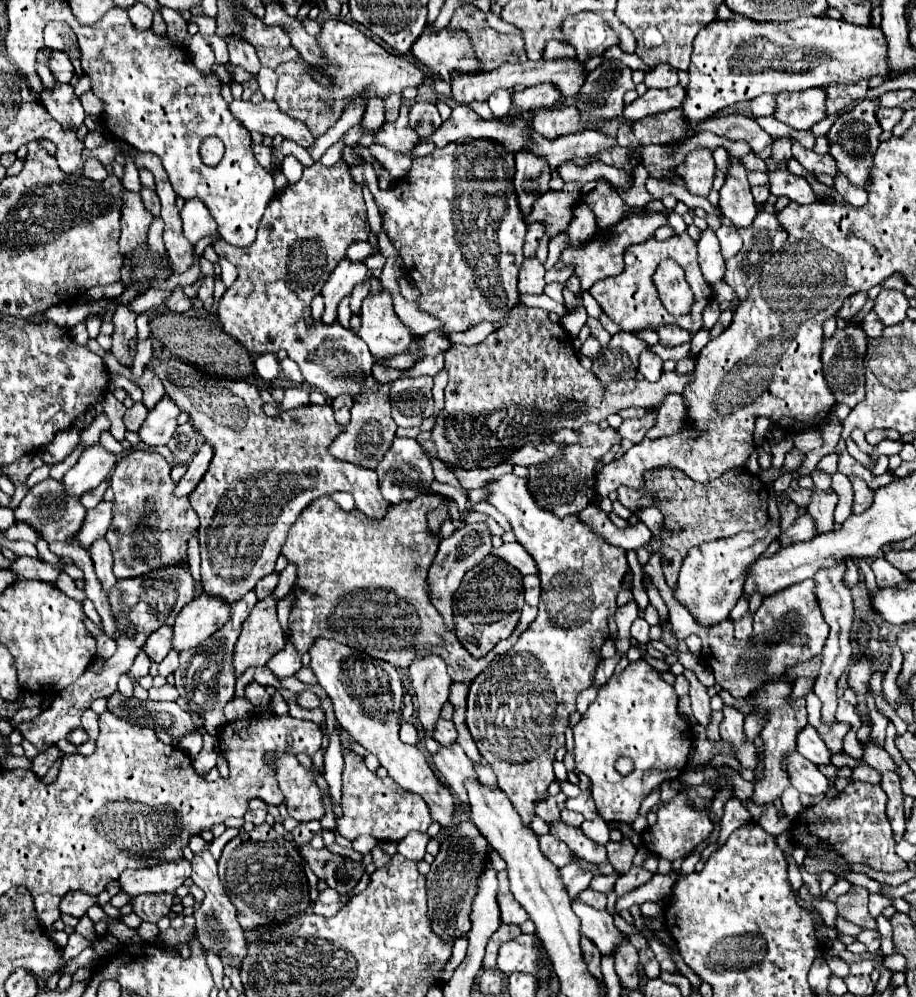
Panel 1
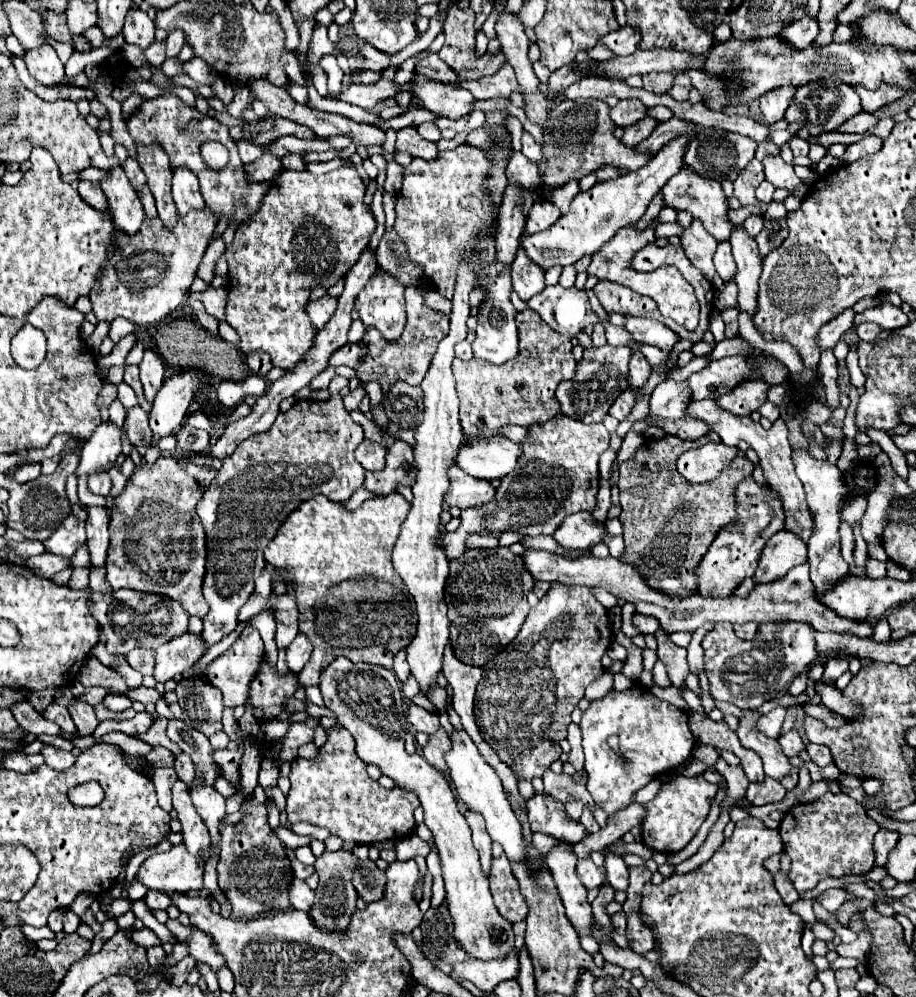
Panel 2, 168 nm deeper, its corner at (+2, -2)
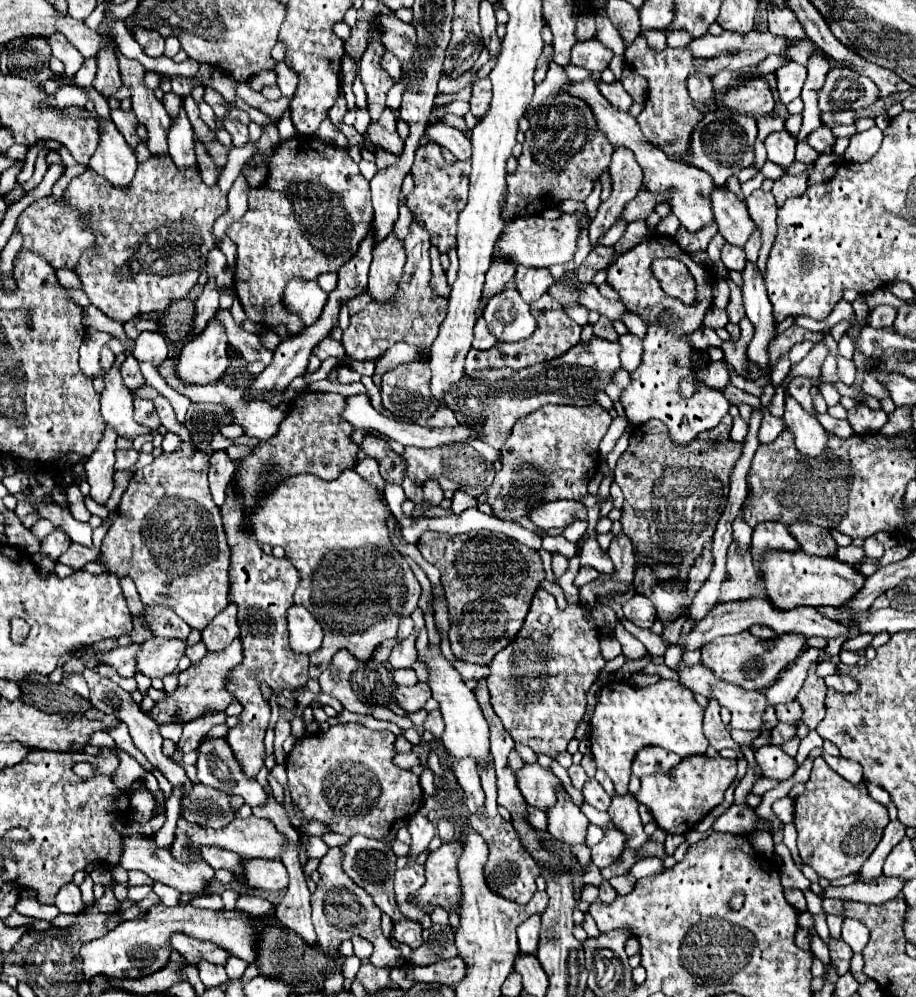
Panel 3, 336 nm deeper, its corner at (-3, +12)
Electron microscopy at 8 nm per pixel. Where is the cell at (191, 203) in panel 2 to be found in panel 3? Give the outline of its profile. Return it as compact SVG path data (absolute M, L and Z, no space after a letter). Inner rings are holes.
M180 110L178 116L172 118L172 126L168 132L168 148L174 164L178 168L186 168L196 164L194 156L194 132L188 122L186 110Z

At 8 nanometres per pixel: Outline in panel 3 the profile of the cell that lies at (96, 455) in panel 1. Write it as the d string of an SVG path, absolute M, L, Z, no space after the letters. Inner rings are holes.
M112 366L104 374L104 390L102 390L102 418L110 424L120 436L136 438L146 430L132 420L132 390L122 382L120 366Z

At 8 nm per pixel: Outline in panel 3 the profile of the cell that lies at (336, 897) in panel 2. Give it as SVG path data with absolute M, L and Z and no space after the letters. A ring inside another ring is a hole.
M340 848L328 850L328 854L320 860L318 872L320 872L320 882L318 882L310 902L312 902L312 922L314 922L314 930L318 934L318 942L320 942L322 950L336 950L340 942L360 936L374 944L374 952L370 956L372 966L378 966L378 968L402 966L406 962L402 952L396 946L392 946L388 936L382 934L382 928L380 928L382 910L378 910L378 906L372 902L368 892L360 890L360 886L356 886L344 874L344 870L340 866Z

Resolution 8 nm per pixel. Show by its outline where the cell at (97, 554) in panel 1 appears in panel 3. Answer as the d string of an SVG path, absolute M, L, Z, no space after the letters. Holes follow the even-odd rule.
M106 426L104 434L98 442L98 448L90 456L86 464L88 484L90 484L90 498L94 498L98 504L106 504L110 492L112 492L112 474L114 474L114 452L116 452L116 430Z

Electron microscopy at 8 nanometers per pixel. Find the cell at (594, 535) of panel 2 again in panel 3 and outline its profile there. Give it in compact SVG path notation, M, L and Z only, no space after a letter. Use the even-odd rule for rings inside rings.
M554 500L554 502L544 502L536 508L532 508L526 516L538 526L538 528L556 528L556 526L568 526L572 524L572 514L580 510L582 504L568 502L568 500Z

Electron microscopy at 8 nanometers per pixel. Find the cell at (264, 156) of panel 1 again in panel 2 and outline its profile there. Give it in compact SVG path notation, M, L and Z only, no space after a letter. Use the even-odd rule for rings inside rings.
M239 140L239 142L237 142L237 148L239 148L241 160L243 160L245 164L251 164L251 162L255 162L255 160L257 160L257 158L263 154L263 150L261 150L259 146L255 146L255 144L247 142L247 140Z

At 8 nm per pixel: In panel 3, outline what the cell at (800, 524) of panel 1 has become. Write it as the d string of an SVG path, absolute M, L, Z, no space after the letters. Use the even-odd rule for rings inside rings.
M762 522L760 526L754 528L751 546L754 568L758 576L757 583L761 584L762 579L758 570L760 568L762 554L766 550L771 549L796 550L798 548L798 542L788 534L788 530L786 530L784 524L780 524L780 522Z

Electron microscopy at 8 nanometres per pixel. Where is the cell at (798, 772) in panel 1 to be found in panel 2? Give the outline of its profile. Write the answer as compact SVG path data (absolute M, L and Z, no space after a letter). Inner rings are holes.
M747 710L747 712L745 712L745 718L741 718L741 722L739 722L737 736L739 736L739 740L741 740L743 746L755 750L755 752L761 756L765 774L771 776L771 778L775 778L775 780L781 780L781 778L785 778L787 774L791 774L793 766L791 766L791 762L787 760L787 756L783 754L783 750L779 748L779 742L777 742L777 740L767 738L765 734L761 734L761 732L757 732L757 730L753 728L753 724L755 724L757 718L759 718L759 716L755 716L755 714L751 714L751 712Z

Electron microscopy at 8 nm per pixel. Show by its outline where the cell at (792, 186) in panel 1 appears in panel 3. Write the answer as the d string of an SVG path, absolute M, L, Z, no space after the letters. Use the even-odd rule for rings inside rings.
M784 128L780 132L770 132L764 140L768 150L768 160L780 164L782 168L788 168L794 162L796 152L796 138Z

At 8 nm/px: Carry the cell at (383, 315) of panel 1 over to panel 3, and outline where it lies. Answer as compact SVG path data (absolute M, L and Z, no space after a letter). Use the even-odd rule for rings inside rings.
M394 232L376 244L368 282L368 294L372 296L372 300L390 302L392 294L396 292L404 262L404 244L396 238Z

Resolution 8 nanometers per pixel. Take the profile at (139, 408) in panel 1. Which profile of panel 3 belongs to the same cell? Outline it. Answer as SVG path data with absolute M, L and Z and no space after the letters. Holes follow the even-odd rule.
M136 398L134 400L134 418L140 426L146 426L150 428L152 432L156 432L160 428L160 420L156 418L156 410L154 410L154 404L152 400L146 400L146 398Z

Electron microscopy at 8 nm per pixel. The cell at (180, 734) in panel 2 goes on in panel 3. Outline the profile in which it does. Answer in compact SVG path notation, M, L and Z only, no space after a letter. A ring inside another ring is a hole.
M224 738L202 740L198 746L196 766L198 780L206 786L220 786L220 790L228 790L228 794L238 794L250 806L260 806L266 802L264 788L258 780L252 780L242 772Z

